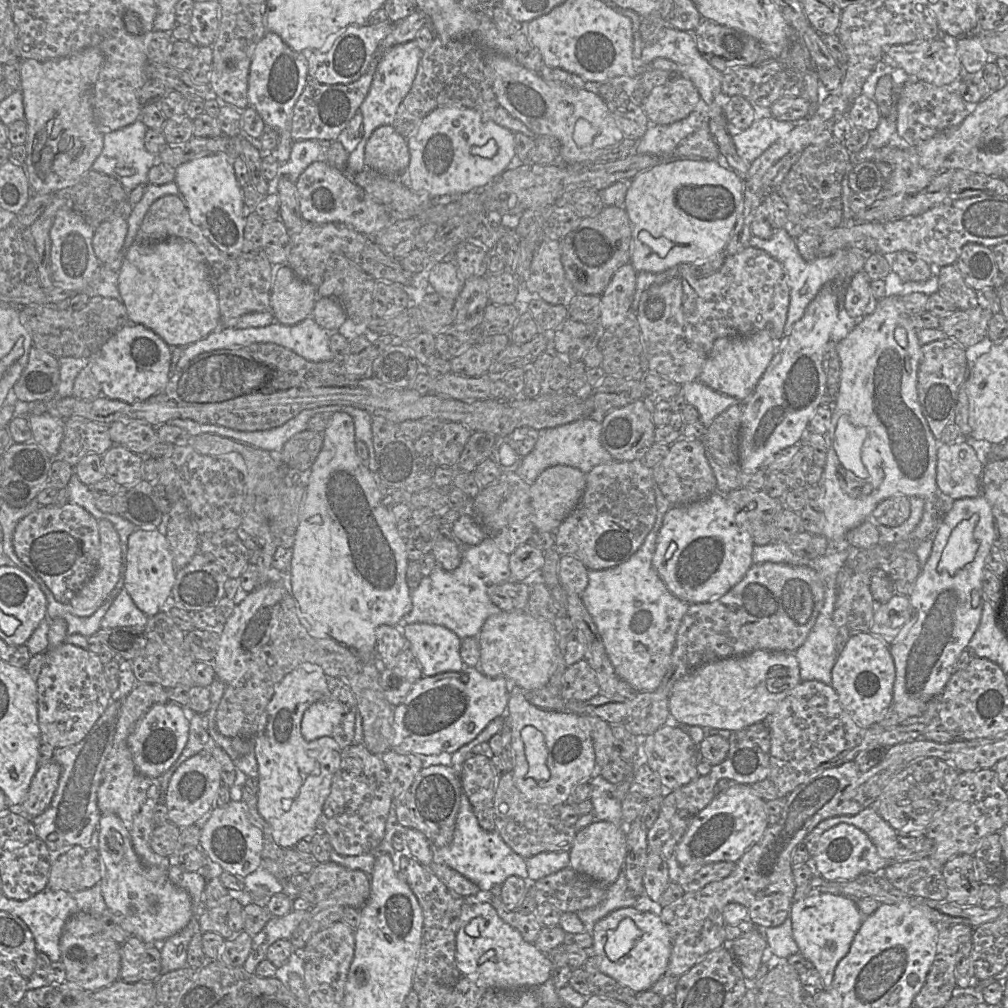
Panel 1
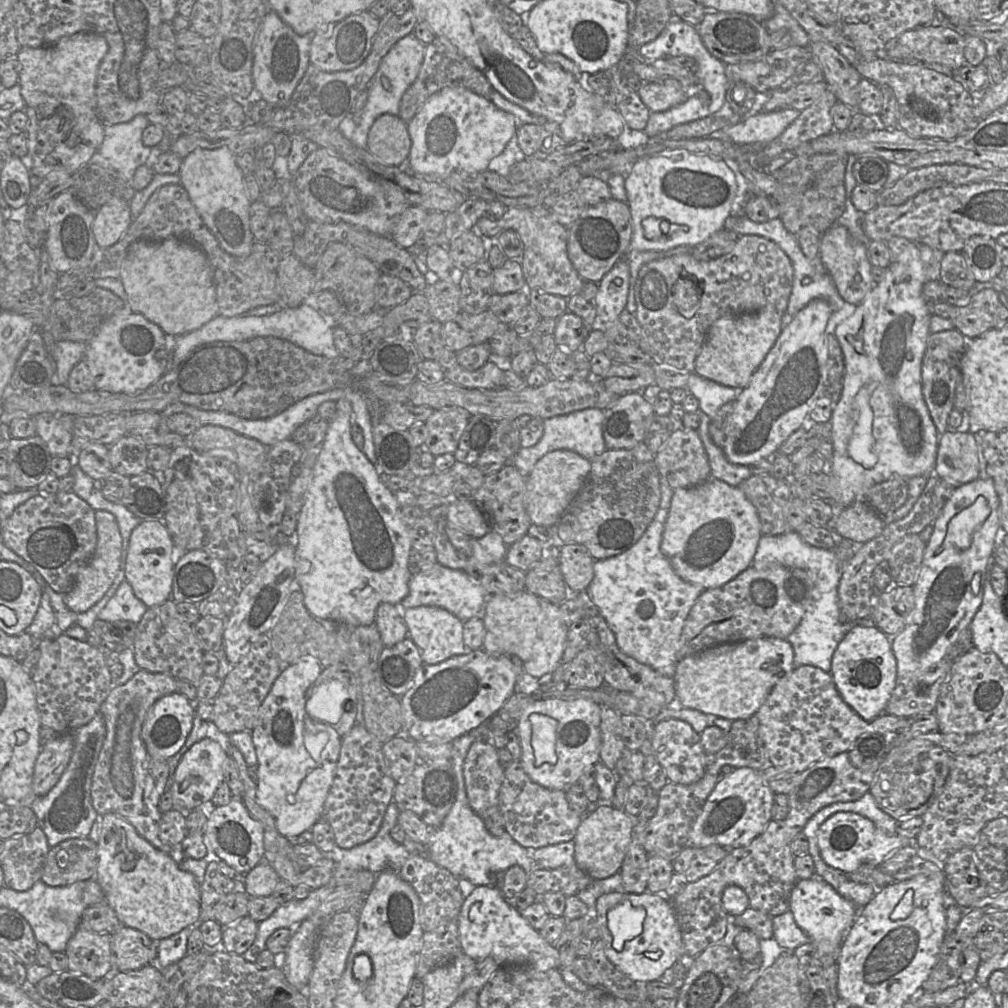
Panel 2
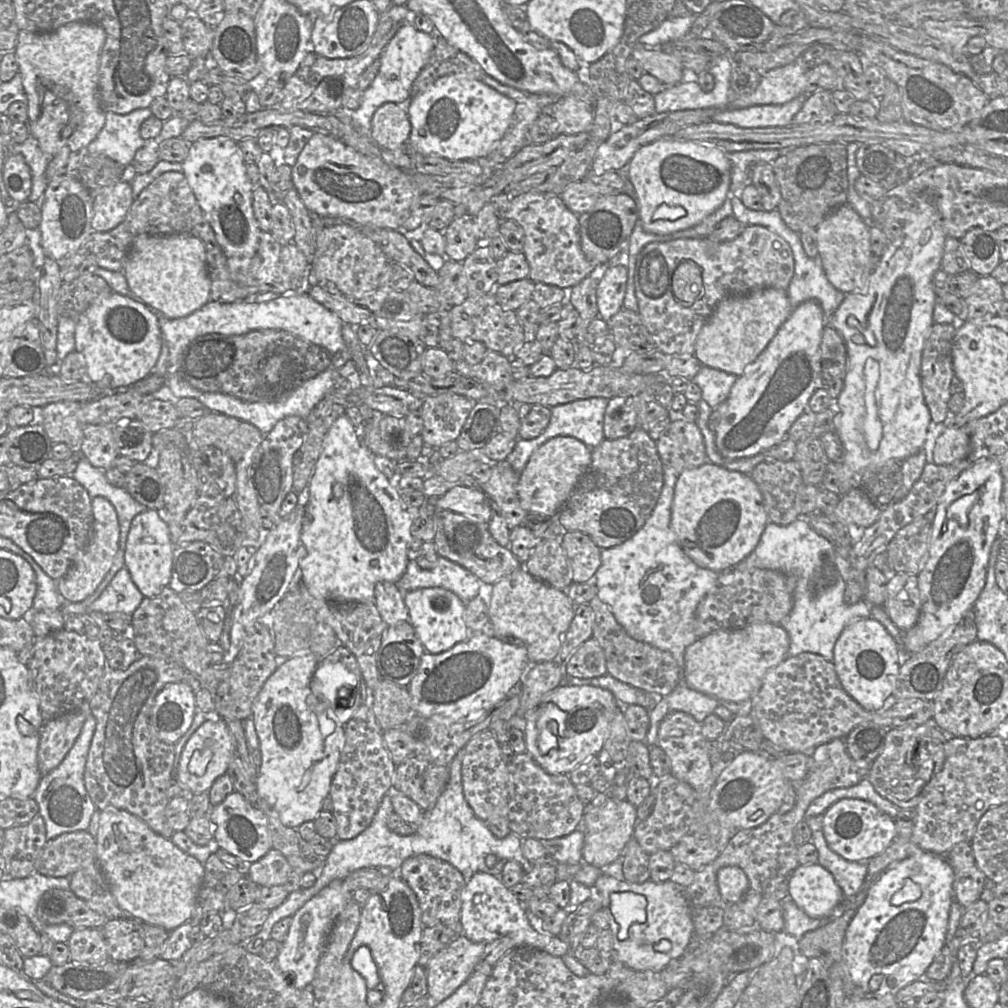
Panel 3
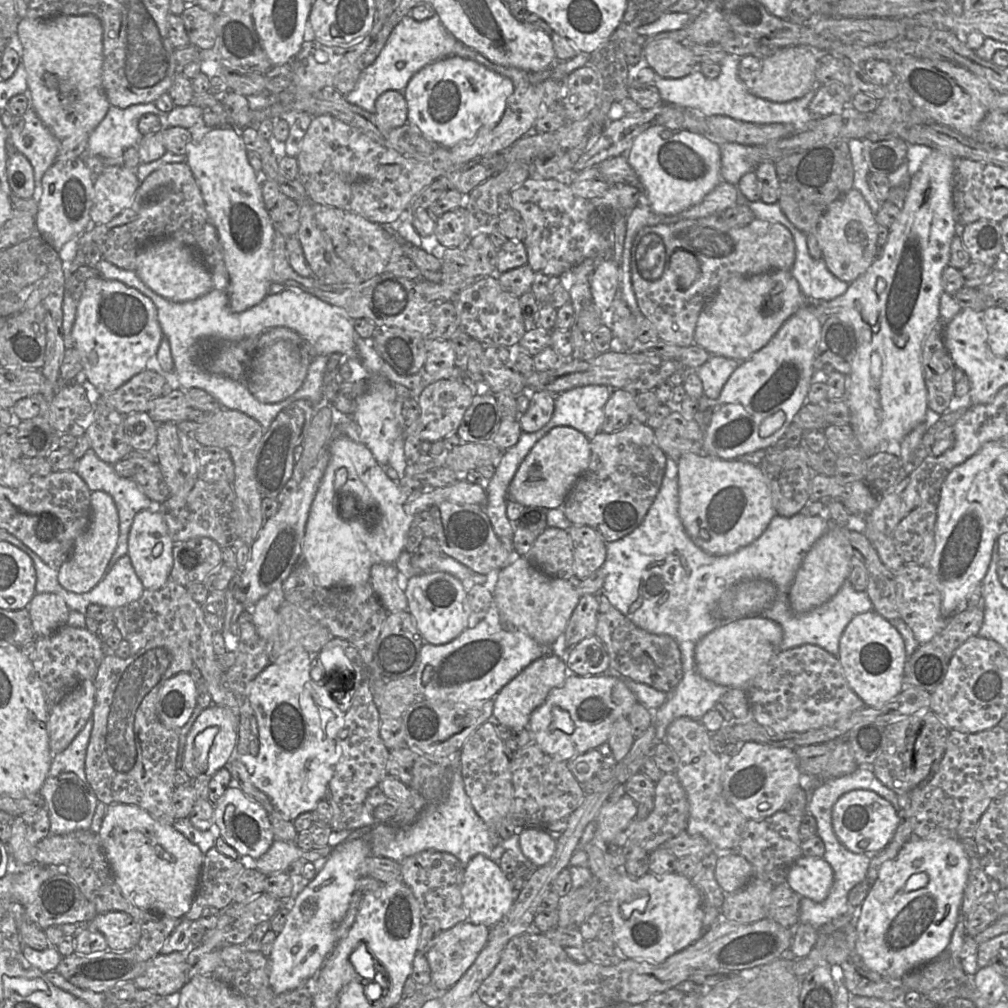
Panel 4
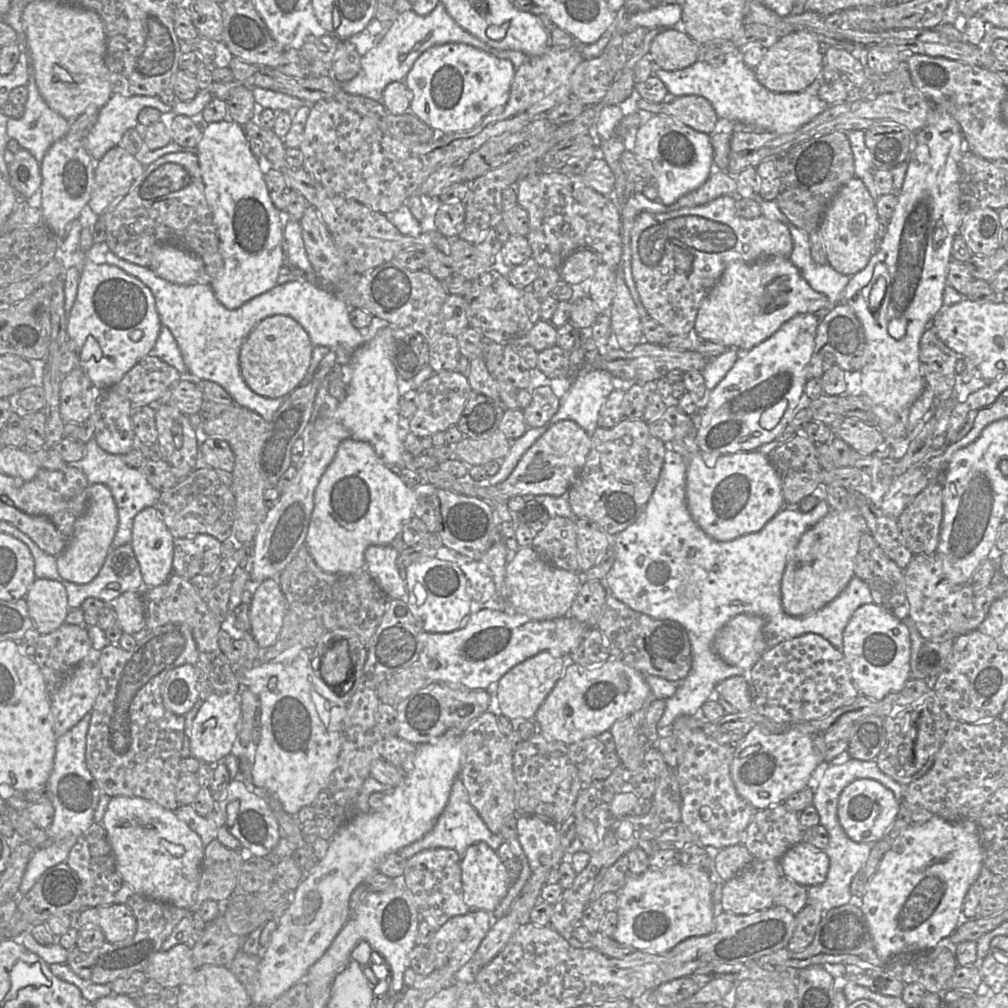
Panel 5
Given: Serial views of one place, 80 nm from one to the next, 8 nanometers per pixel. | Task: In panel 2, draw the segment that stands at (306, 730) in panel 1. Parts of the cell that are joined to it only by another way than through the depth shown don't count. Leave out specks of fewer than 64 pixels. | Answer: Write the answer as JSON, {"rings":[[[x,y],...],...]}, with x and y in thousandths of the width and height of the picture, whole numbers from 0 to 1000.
{"rings":[[[323,676],[311,685],[304,697],[304,706],[312,714],[332,720],[342,705],[345,692],[345,683],[339,676]]]}

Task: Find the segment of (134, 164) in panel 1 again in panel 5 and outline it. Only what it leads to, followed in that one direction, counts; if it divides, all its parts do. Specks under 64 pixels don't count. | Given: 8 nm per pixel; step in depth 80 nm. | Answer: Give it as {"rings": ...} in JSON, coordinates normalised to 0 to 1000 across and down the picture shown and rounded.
{"rings":[[[112,92],[108,100],[99,108],[96,121],[82,139],[83,145],[91,156],[92,162],[99,159],[110,147],[118,144],[121,135],[127,129],[134,128],[137,124],[137,113],[144,106],[156,108],[164,116],[171,115],[171,106],[163,103],[157,95],[134,94],[124,96]]]}

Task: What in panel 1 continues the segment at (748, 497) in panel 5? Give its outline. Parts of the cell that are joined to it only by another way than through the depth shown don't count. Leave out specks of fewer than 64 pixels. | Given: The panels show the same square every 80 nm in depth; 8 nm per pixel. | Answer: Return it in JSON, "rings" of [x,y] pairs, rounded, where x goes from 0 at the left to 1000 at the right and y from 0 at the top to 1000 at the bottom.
{"rings":[[[714,488],[677,502],[666,502],[653,529],[648,562],[663,585],[684,598],[708,595],[728,582],[747,561],[745,530],[730,518],[730,506]]]}

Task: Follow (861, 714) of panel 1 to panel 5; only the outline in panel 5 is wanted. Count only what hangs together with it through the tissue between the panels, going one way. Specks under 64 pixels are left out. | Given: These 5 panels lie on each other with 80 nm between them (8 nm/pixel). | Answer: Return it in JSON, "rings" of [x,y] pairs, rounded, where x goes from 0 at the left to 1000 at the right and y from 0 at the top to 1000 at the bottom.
{"rings":[[[867,597],[854,600],[847,606],[836,626],[835,641],[836,652],[852,688],[866,694],[874,694],[882,688],[896,684],[899,677],[904,673],[902,624],[896,616]]]}

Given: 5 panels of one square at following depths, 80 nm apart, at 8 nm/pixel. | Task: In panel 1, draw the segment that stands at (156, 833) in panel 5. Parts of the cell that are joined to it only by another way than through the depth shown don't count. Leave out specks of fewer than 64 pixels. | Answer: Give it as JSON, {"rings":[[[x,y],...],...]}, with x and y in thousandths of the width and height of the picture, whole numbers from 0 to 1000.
{"rings":[[[111,807],[99,809],[97,816],[97,845],[100,851],[99,880],[105,901],[112,905],[123,922],[146,937],[159,937],[184,921],[191,909],[190,894],[185,883],[172,877],[167,864],[144,859],[133,844],[127,823],[119,812]]]}

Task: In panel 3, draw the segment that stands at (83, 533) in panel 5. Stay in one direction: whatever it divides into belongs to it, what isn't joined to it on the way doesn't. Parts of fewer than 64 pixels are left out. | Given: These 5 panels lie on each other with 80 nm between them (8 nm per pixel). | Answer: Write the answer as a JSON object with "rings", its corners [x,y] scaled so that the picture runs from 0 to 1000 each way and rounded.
{"rings":[[[103,493],[91,494],[92,528],[88,540],[77,549],[64,571],[56,576],[59,588],[68,597],[78,598],[90,591],[107,569],[118,545],[119,523],[112,501]]]}

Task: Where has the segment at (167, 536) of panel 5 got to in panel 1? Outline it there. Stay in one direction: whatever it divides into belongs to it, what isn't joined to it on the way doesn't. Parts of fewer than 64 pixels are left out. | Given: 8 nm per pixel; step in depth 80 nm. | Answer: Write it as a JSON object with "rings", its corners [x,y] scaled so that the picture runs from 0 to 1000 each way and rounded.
{"rings":[[[156,524],[135,525],[127,535],[127,548],[124,560],[123,583],[134,600],[147,612],[165,604],[171,592],[175,563],[167,536]]]}

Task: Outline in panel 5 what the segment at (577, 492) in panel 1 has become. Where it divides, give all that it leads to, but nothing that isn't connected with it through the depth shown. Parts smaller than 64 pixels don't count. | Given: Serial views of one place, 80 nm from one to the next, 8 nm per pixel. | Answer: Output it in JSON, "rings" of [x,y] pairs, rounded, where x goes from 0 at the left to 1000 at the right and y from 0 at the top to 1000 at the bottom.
{"rings":[[[558,417],[548,422],[521,448],[508,470],[498,479],[473,483],[465,471],[451,474],[434,463],[416,464],[415,469],[419,477],[429,480],[433,484],[443,485],[448,488],[473,493],[483,497],[486,501],[503,499],[510,492],[522,491],[563,491],[575,466],[578,464],[586,445],[586,433],[568,417]]]}

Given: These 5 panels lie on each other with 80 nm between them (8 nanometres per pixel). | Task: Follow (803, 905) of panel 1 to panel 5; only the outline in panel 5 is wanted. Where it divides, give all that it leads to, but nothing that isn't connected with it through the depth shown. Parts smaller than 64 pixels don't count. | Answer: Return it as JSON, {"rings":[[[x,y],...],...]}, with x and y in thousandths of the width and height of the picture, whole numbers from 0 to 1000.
{"rings":[[[799,834],[785,840],[773,855],[777,870],[802,881],[817,876],[823,857],[818,843]]]}

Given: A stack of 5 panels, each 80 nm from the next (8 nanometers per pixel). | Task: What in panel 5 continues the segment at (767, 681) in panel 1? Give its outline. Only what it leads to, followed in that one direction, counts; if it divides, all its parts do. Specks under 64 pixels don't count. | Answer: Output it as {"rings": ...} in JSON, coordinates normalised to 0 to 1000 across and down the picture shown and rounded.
{"rings":[[[732,610],[711,627],[707,642],[720,658],[733,662],[737,670],[762,644],[757,629],[758,615],[750,610]]]}

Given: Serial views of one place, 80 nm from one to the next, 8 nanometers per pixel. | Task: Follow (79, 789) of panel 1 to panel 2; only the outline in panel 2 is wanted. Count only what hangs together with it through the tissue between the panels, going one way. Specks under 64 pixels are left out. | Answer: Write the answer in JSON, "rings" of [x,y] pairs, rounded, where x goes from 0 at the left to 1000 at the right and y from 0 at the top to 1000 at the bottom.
{"rings":[[[97,707],[88,717],[71,726],[73,742],[57,778],[42,791],[35,791],[31,803],[37,811],[37,818],[46,828],[49,840],[71,831],[86,831],[97,807],[90,795],[91,770],[105,730],[104,714]]]}

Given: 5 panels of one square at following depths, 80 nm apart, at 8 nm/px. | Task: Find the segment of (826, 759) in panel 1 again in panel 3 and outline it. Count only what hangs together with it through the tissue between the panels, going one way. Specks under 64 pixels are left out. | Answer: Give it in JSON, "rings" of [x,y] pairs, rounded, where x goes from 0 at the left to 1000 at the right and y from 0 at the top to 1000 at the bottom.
{"rings":[[[798,647],[781,651],[764,664],[750,689],[744,693],[754,723],[759,733],[783,747],[800,747],[806,751],[810,741],[828,733],[838,733],[842,727],[856,717],[866,717],[866,707],[858,704],[835,683],[827,659],[815,651]]]}

